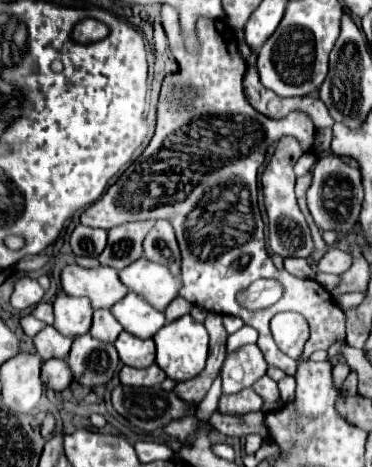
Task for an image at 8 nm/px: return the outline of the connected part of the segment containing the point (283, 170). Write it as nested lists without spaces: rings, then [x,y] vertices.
[[[283,137],[277,143],[277,149],[271,157],[271,161],[267,163],[261,183],[263,183],[263,197],[265,197],[265,207],[267,207],[267,215],[269,215],[269,247],[273,253],[281,255],[281,257],[311,257],[315,253],[315,245],[311,239],[311,231],[309,225],[303,217],[303,213],[299,211],[293,187],[295,187],[295,173],[293,173],[293,165],[297,163],[297,159],[303,155],[303,147],[295,137]]]

